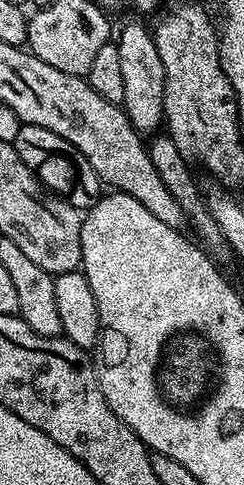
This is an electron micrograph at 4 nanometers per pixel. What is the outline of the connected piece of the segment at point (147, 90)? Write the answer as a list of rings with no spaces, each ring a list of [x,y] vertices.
[[[127,23],[120,31],[118,28],[117,42],[121,53],[121,77],[125,80],[125,97],[121,106],[136,131],[158,132],[164,126],[165,69],[161,65],[161,57],[157,54],[155,36],[143,23]]]

